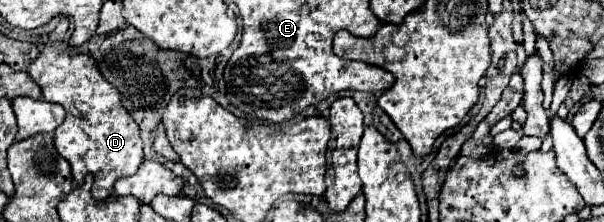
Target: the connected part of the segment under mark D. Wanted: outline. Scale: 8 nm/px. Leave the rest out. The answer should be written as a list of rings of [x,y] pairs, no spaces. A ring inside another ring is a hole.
[[[45,47],[39,53],[39,57],[29,65],[27,73],[43,89],[45,101],[59,103],[67,111],[63,125],[59,125],[55,129],[55,149],[61,157],[65,157],[71,163],[73,179],[79,185],[83,185],[85,175],[91,173],[95,177],[95,183],[91,187],[93,199],[97,199],[97,201],[107,199],[113,193],[115,181],[123,179],[123,177],[131,177],[139,169],[139,165],[143,163],[143,143],[139,137],[139,129],[137,129],[137,123],[133,121],[133,117],[123,109],[119,91],[109,81],[103,79],[95,61],[89,55],[83,55],[83,53],[69,55],[67,51],[61,51],[55,47]]]

